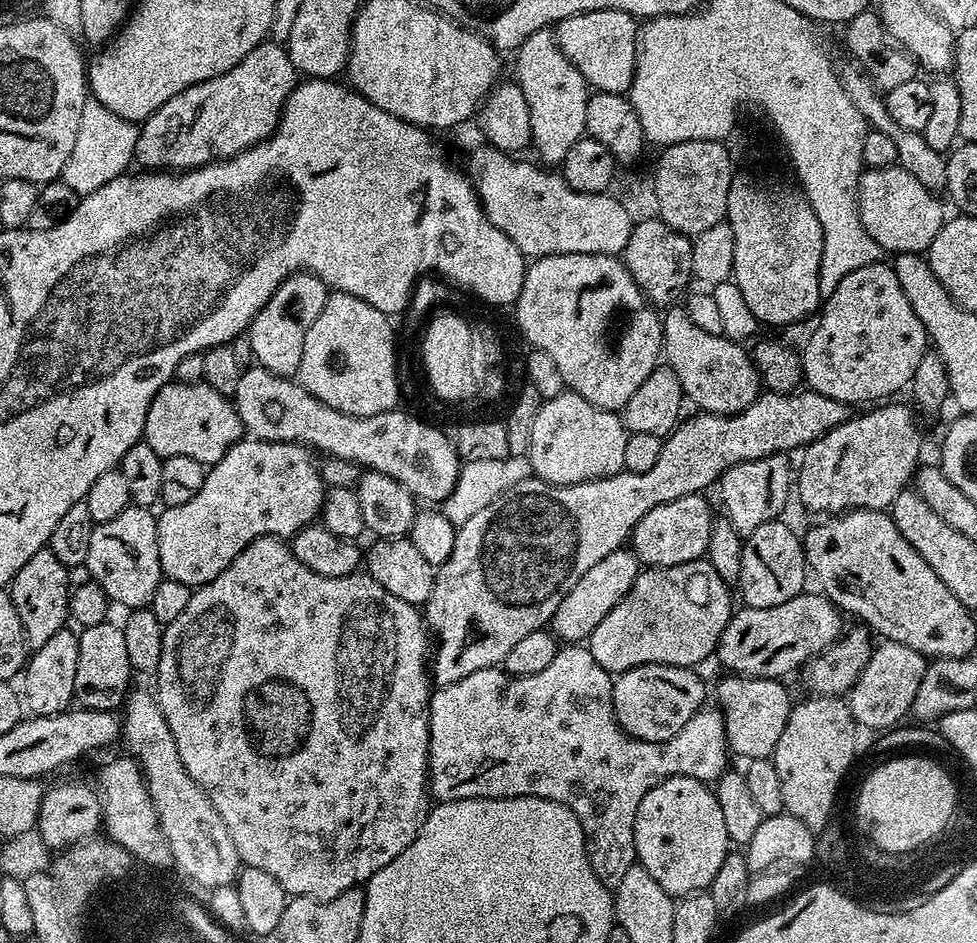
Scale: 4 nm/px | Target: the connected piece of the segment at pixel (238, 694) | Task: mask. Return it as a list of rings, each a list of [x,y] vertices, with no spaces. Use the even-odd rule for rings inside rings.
[[[259,536],[254,542],[250,542],[250,546],[246,546],[246,550],[242,550],[242,554],[238,554],[238,558],[234,558],[234,562],[230,562],[230,566],[226,566],[226,570],[222,570],[222,574],[218,574],[218,578],[201,584],[193,591],[186,610],[182,610],[182,614],[178,614],[178,618],[174,618],[174,622],[164,628],[161,661],[158,662],[154,673],[157,684],[157,688],[154,688],[154,695],[159,700],[162,714],[170,726],[170,734],[174,734],[174,746],[178,746],[178,758],[182,758],[182,766],[186,766],[190,778],[194,778],[198,787],[208,795],[214,810],[218,810],[222,822],[226,822],[226,830],[230,830],[230,838],[234,838],[234,846],[238,846],[241,865],[266,870],[266,874],[278,878],[278,882],[282,882],[289,897],[305,896],[315,900],[329,900],[330,898],[338,898],[338,894],[351,888],[367,885],[371,876],[378,874],[378,870],[382,870],[382,866],[394,862],[394,858],[398,858],[398,854],[402,854],[402,850],[406,850],[406,846],[410,846],[410,842],[414,842],[414,838],[422,830],[430,811],[430,803],[428,804],[428,800],[430,801],[430,773],[428,771],[428,743],[430,742],[430,730],[428,729],[430,687],[428,688],[428,684],[430,685],[430,672],[426,667],[429,656],[430,632],[417,605],[402,602],[402,598],[394,598],[394,594],[390,594],[390,590],[378,586],[378,582],[374,582],[374,578],[367,574],[353,574],[342,578],[326,578],[322,574],[314,574],[314,570],[302,566],[302,562],[294,555],[291,547],[278,536]]]

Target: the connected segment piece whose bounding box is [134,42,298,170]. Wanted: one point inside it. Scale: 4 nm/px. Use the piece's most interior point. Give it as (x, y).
(212, 120)

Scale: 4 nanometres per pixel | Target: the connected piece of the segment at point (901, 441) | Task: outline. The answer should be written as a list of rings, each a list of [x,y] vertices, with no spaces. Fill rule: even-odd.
[[[884,402],[873,412],[864,412],[861,416],[853,415],[842,426],[836,426],[822,438],[803,449],[804,456],[798,460],[798,475],[794,480],[794,488],[800,491],[800,500],[812,512],[820,514],[843,514],[857,508],[869,508],[875,512],[891,509],[894,498],[909,487],[920,460],[920,428],[916,425],[917,413],[904,404]]]

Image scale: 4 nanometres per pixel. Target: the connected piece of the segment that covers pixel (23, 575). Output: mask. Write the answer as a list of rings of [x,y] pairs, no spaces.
[[[45,547],[22,570],[18,570],[10,585],[10,595],[14,602],[14,610],[18,610],[18,618],[22,618],[22,630],[29,649],[35,650],[46,646],[47,640],[58,634],[60,628],[69,623],[69,595],[68,569],[58,558],[54,558],[52,549]]]

